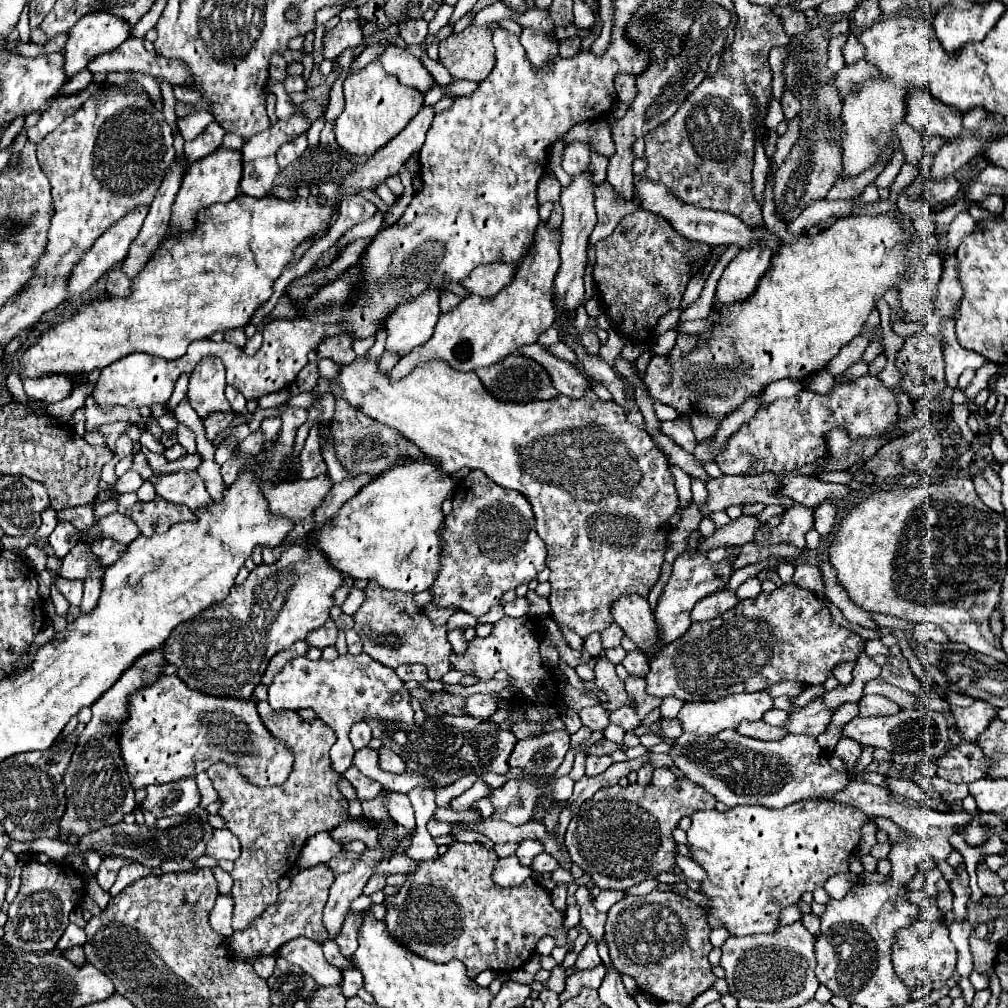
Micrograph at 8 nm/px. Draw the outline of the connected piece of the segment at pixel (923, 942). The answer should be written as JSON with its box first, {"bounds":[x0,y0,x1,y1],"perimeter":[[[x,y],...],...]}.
{"bounds":[892,921,956,987],"perimeter":[[[916,921],[896,935],[892,961],[898,977],[908,987],[922,987],[934,981],[946,981],[956,967],[956,947],[948,937],[948,929],[940,921]]]}

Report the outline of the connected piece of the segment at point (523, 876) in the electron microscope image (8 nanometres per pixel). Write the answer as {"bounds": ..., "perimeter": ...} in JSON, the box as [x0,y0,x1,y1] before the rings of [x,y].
{"bounds":[492,855,532,887],"perimeter":[[[516,855],[498,859],[498,863],[496,863],[494,871],[492,871],[492,879],[498,885],[504,885],[504,887],[516,887],[516,885],[524,883],[530,875],[532,875],[532,869],[520,865]]]}

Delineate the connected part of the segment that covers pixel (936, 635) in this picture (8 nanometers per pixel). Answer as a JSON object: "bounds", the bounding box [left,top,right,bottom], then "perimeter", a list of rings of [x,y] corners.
{"bounds":[914,623,948,643],"perimeter":[[[930,623],[918,625],[914,635],[916,635],[916,639],[918,639],[918,641],[922,641],[922,643],[928,643],[928,641],[946,643],[946,641],[948,641],[948,637],[944,635],[944,631],[940,631],[940,627],[936,627],[936,625],[930,625]]]}

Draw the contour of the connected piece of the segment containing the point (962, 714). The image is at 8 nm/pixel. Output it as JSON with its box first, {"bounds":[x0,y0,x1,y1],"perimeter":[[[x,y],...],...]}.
{"bounds":[952,699,996,741],"perimeter":[[[976,699],[970,707],[952,707],[958,731],[966,741],[976,741],[976,737],[988,729],[988,723],[996,717],[996,707],[986,701]]]}

